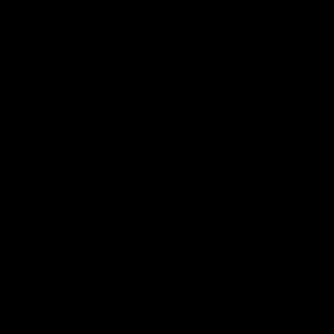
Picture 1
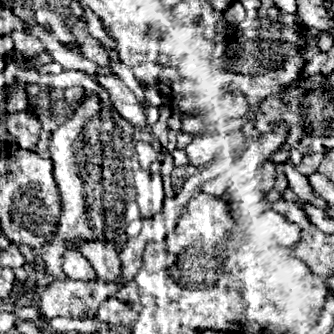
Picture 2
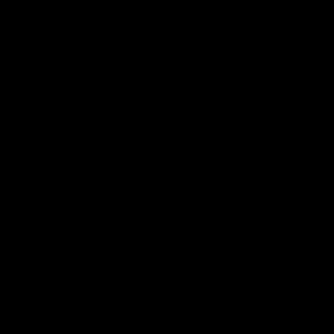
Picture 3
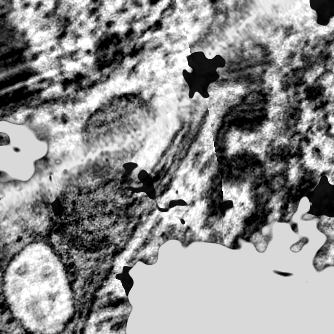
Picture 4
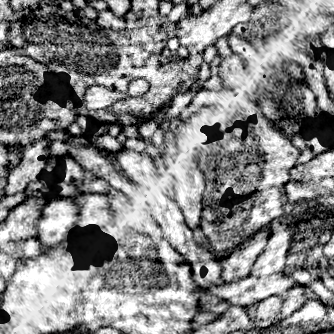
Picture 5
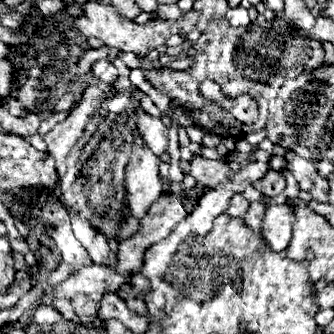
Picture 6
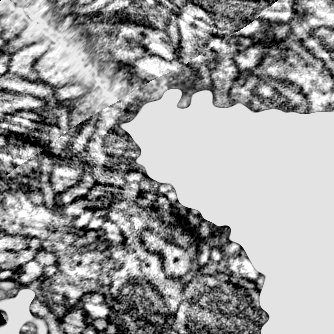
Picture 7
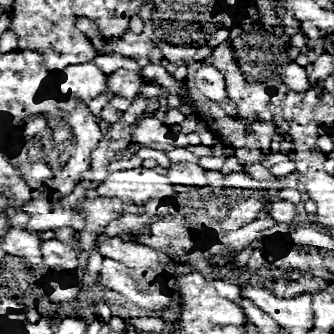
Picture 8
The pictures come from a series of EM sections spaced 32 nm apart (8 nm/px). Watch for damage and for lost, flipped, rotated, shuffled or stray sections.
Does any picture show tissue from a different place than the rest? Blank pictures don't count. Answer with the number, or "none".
4

